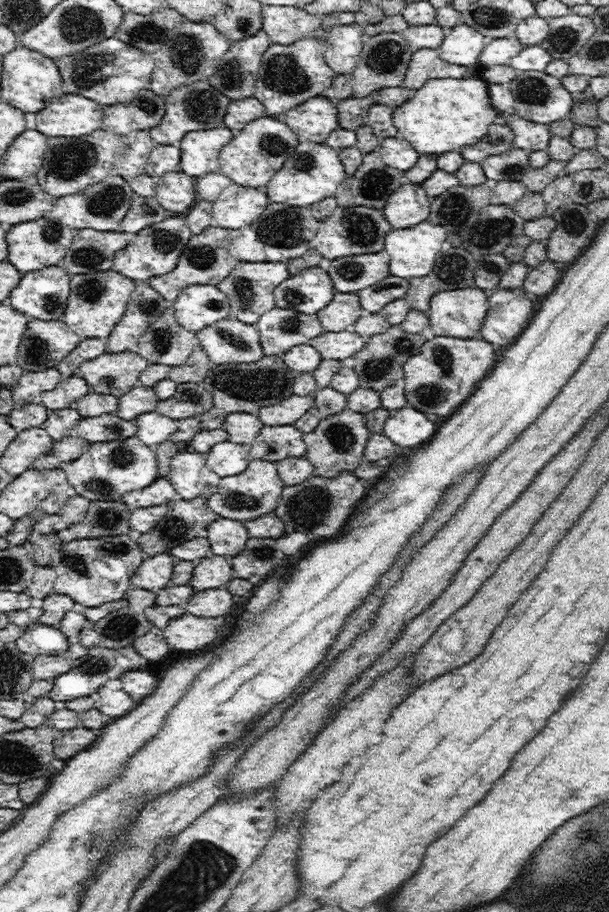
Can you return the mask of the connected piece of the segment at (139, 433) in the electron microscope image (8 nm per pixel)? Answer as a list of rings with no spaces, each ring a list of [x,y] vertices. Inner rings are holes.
[[[155,410],[144,412],[135,418],[137,426],[136,436],[146,446],[156,448],[177,431],[177,421],[164,416]]]

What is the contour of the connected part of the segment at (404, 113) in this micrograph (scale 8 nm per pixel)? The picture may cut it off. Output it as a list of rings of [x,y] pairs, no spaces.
[[[436,78],[416,90],[416,94],[394,108],[393,124],[397,136],[407,140],[418,154],[442,154],[476,144],[496,118],[488,98],[488,84],[478,78]]]

